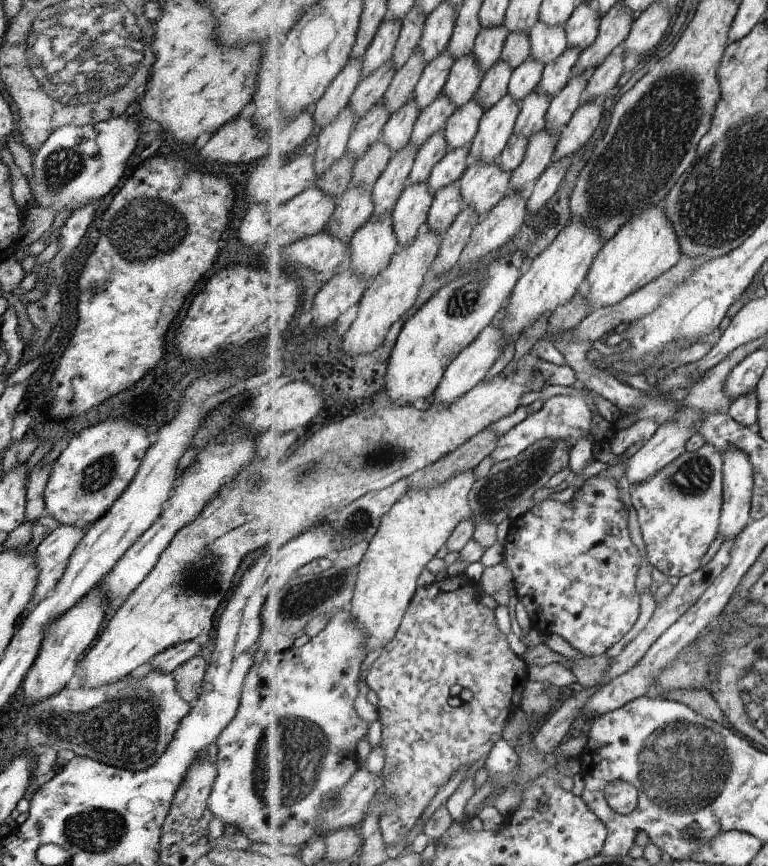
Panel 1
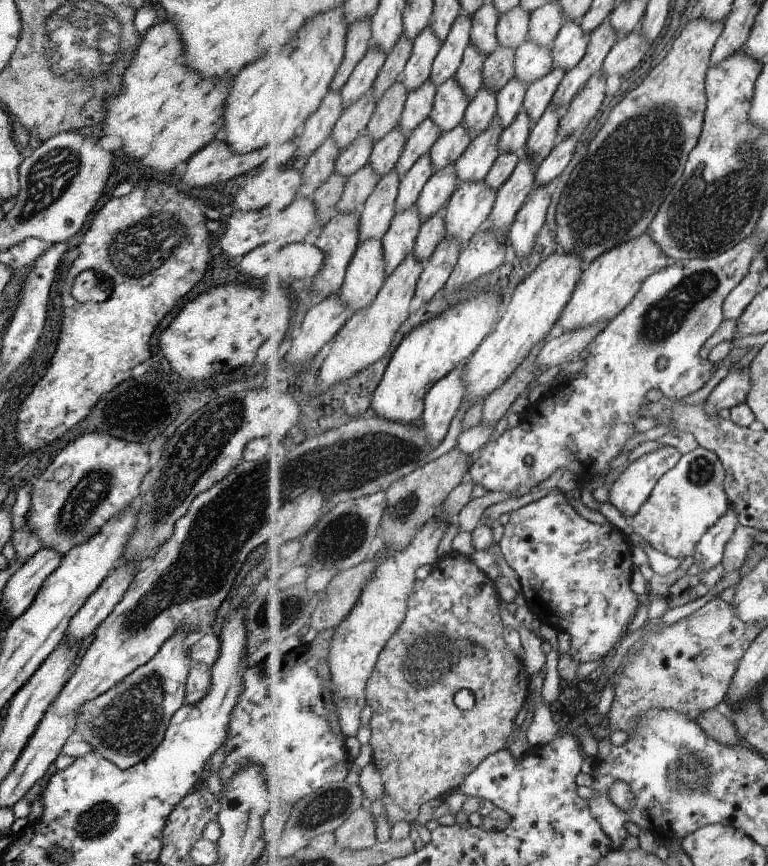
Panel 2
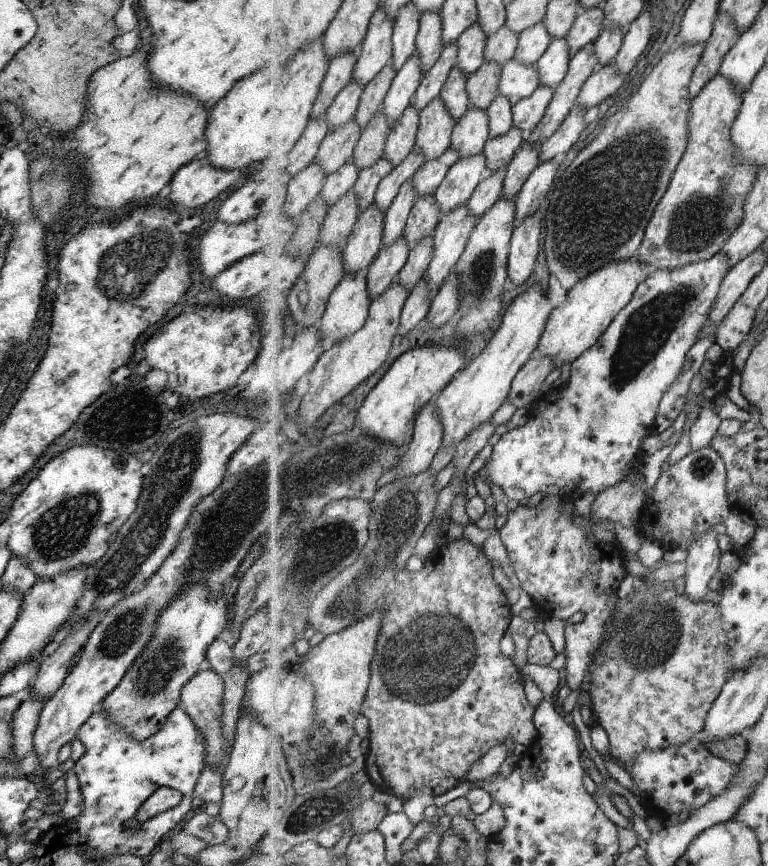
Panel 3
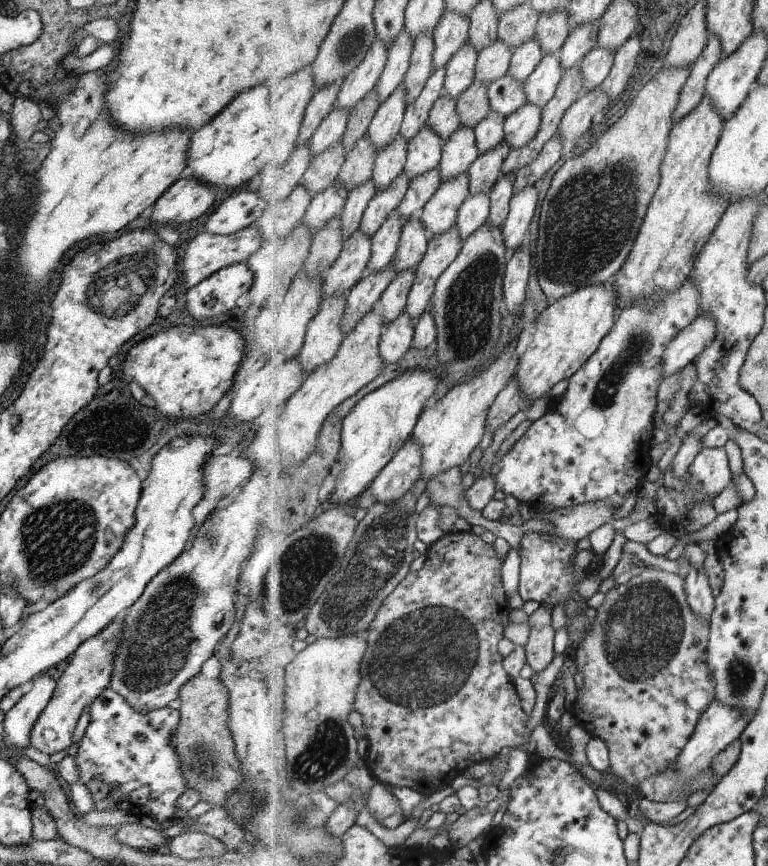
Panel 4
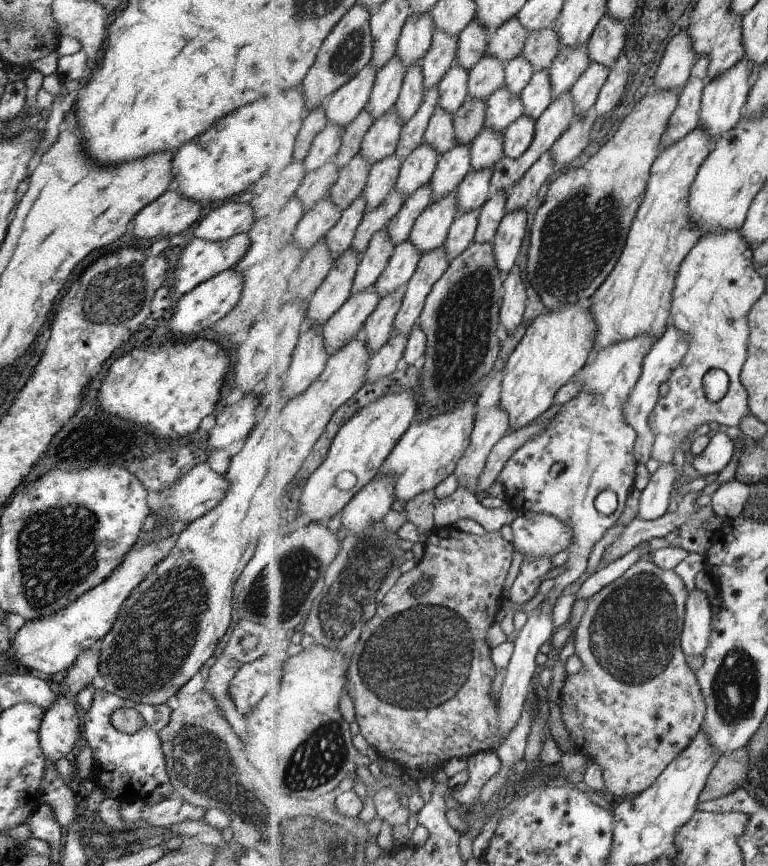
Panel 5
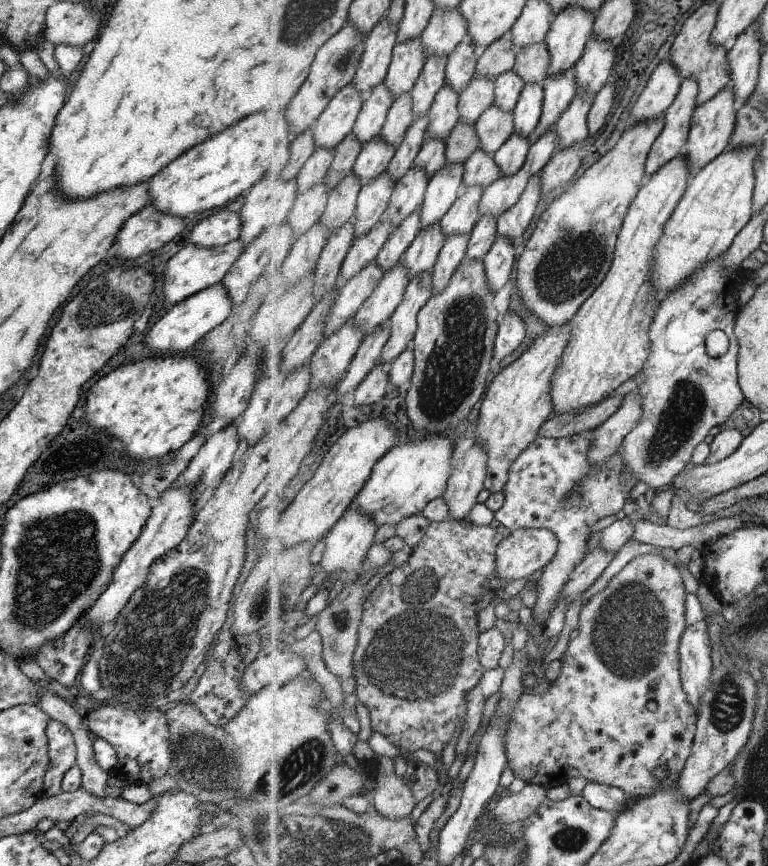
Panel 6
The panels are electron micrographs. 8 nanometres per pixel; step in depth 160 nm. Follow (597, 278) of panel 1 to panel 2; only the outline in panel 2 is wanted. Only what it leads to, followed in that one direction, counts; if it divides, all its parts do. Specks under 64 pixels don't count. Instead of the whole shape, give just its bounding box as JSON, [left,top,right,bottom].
[557,230,672,333]

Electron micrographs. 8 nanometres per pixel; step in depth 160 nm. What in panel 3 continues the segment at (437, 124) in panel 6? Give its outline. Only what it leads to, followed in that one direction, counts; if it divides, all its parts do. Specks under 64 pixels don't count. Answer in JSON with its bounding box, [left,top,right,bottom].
[458,22,488,76]

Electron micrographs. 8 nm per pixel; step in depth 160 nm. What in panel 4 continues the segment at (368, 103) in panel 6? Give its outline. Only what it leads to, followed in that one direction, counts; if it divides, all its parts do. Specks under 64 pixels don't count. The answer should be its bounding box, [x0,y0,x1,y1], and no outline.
[377,29,414,104]

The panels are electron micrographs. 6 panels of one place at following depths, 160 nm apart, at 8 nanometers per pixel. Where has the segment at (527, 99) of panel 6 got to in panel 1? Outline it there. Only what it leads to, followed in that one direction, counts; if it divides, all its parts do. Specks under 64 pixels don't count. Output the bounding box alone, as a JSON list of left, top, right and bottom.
[565,1,602,50]

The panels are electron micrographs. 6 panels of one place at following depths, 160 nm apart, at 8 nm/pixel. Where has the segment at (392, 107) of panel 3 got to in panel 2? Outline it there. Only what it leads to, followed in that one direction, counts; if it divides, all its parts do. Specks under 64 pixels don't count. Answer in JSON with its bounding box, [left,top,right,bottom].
[402,24,443,94]

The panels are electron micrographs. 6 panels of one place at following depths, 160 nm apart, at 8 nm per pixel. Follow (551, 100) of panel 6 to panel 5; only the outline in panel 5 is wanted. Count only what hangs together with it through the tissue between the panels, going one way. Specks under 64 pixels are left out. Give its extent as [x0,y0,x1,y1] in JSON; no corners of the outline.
[550,45,591,100]

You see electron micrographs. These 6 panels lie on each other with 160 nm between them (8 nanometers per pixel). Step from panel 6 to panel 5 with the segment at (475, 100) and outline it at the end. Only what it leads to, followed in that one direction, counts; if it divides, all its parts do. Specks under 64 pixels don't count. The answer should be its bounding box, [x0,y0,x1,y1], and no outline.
[469,55,506,100]

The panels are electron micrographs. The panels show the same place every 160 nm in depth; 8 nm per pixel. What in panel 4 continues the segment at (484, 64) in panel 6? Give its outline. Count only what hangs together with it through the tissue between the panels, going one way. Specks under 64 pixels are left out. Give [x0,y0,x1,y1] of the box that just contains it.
[498,2,540,50]

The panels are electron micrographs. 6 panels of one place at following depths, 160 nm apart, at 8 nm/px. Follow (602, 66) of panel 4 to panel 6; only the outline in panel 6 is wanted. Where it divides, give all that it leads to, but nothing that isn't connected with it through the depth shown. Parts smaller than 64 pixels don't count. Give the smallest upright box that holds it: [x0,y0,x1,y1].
[556,93,595,151]

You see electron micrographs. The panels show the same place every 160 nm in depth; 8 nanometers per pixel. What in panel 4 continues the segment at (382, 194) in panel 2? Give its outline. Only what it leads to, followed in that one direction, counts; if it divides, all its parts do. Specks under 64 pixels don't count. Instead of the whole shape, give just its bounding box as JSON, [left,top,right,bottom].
[324,229,372,296]

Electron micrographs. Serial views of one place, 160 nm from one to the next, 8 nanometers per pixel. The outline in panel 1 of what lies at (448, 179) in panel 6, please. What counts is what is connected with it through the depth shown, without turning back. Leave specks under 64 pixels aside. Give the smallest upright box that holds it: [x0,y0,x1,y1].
[477,60,513,111]

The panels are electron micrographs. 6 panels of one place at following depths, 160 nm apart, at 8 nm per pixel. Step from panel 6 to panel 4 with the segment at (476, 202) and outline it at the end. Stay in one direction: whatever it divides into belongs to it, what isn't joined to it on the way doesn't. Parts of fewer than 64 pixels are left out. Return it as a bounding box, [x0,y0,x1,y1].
[469,138,512,196]

